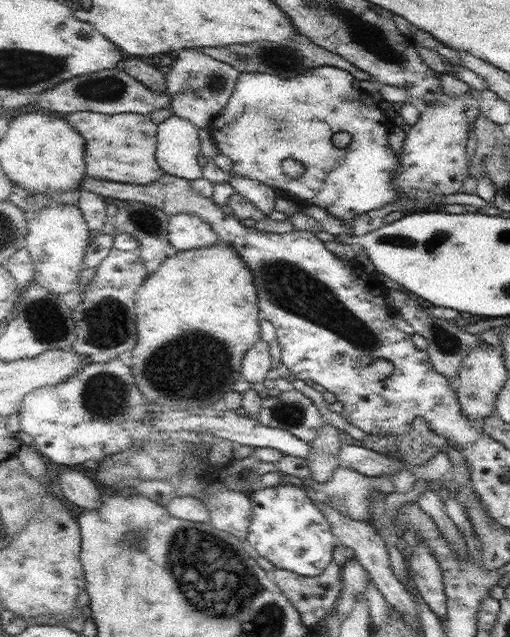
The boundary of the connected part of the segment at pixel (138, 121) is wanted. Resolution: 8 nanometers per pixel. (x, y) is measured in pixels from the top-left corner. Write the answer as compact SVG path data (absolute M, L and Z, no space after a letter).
M94 111L72 113L70 123L84 131L88 139L88 173L98 179L112 179L122 183L149 185L160 182L167 175L157 156L160 127L152 115L127 113L106 115Z

